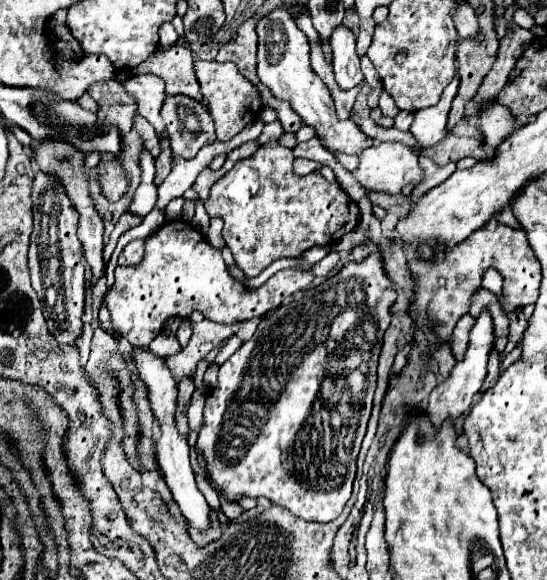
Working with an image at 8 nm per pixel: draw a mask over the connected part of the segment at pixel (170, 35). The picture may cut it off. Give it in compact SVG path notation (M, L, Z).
M164 23L159 29L159 44L167 50L174 45L179 36L171 23Z

